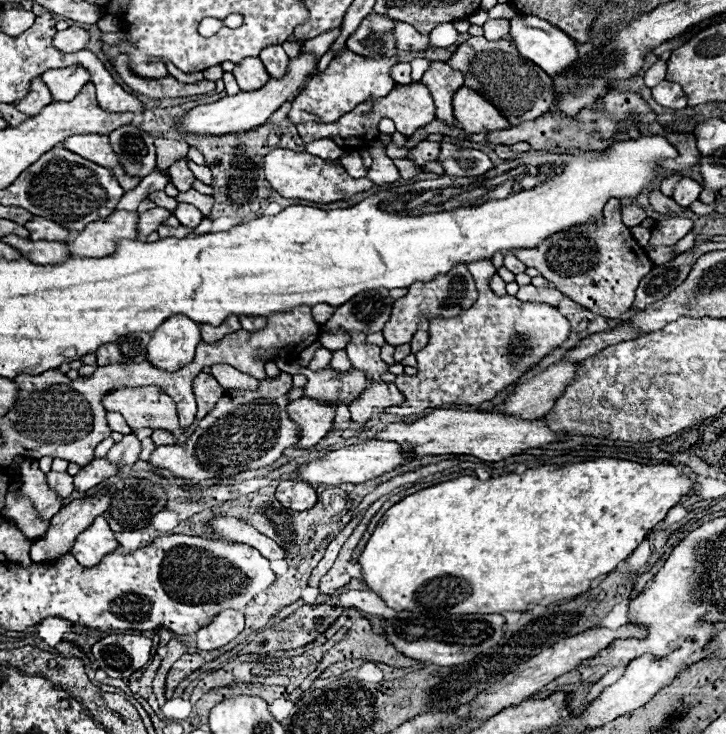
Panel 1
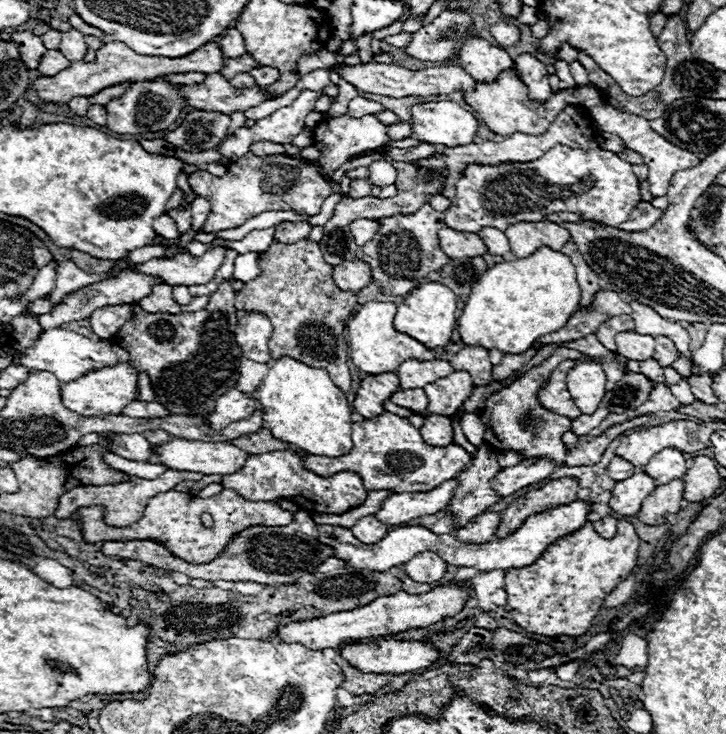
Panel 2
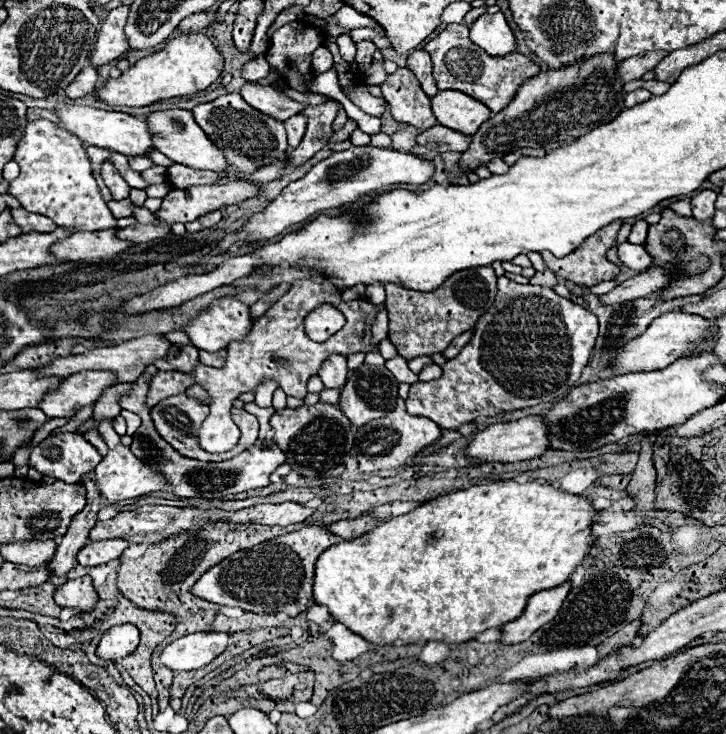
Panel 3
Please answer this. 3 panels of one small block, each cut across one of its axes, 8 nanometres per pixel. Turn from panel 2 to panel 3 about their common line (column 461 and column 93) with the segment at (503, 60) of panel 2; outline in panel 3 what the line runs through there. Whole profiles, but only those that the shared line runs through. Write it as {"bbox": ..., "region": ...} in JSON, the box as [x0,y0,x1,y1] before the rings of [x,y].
{"bbox":[92,6,130,66],"region":[[[118,6],[110,10],[108,18],[104,20],[96,46],[92,48],[92,66],[104,66],[112,60],[118,60],[122,54],[130,50],[130,44],[126,40],[126,34],[122,28],[126,26],[126,16],[130,6]]]}

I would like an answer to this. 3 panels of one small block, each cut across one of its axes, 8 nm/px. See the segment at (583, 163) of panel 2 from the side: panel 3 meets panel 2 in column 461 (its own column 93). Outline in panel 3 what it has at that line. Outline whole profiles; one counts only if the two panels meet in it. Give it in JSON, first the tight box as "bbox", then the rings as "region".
{"bbox":[8,120,116,232],"region":[[[50,120],[28,122],[22,140],[18,142],[14,160],[20,164],[20,176],[10,182],[8,194],[18,198],[22,208],[28,212],[48,216],[58,226],[74,232],[116,228],[116,218],[98,194],[90,160],[76,136],[56,128]]]}

